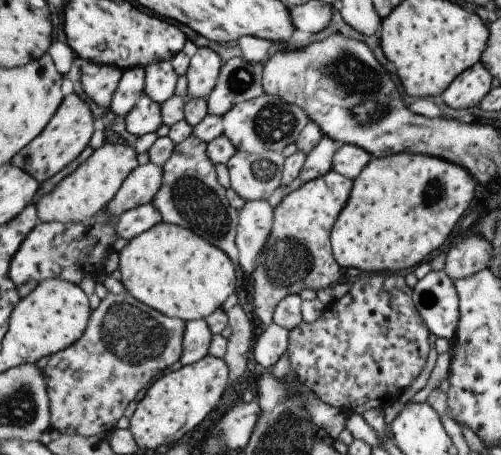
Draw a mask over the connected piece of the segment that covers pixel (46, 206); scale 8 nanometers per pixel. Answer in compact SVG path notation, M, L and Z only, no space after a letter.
M105 143L93 150L73 172L63 177L53 188L44 194L35 204L38 220L41 223L49 221L69 224L91 219L99 210L115 196L125 176L137 166L137 154L129 145Z

